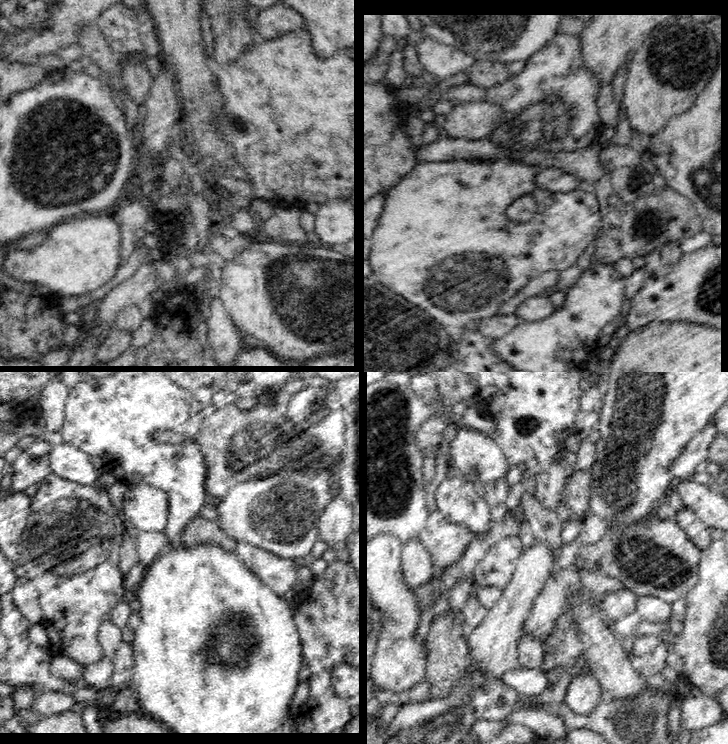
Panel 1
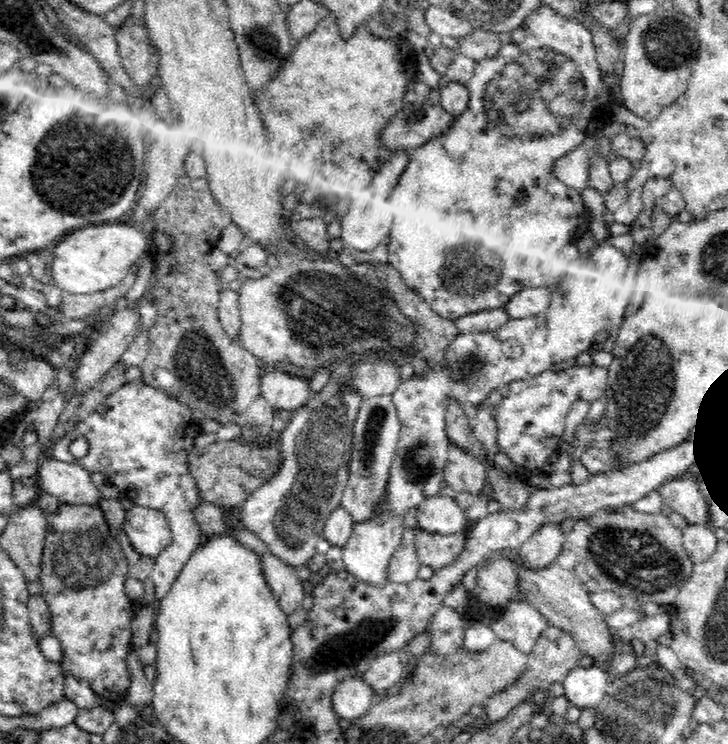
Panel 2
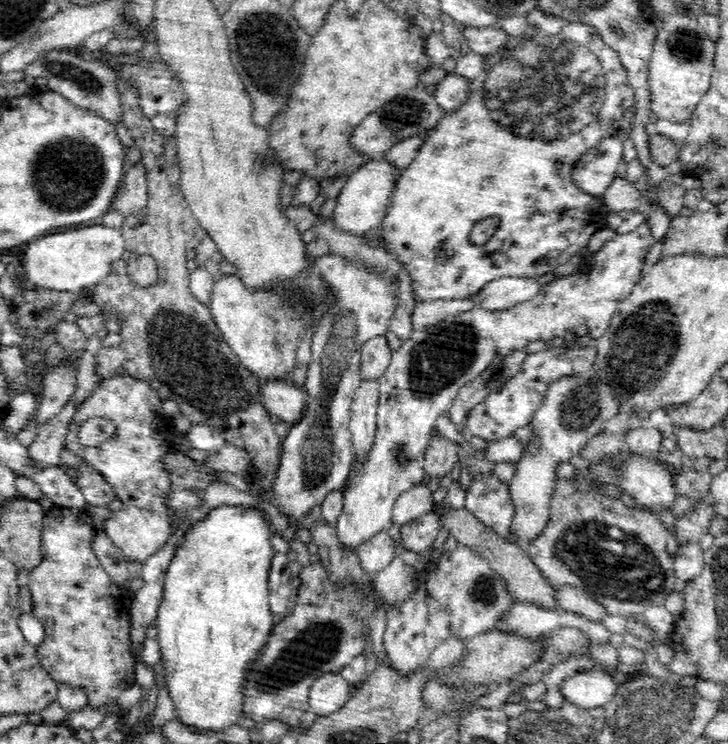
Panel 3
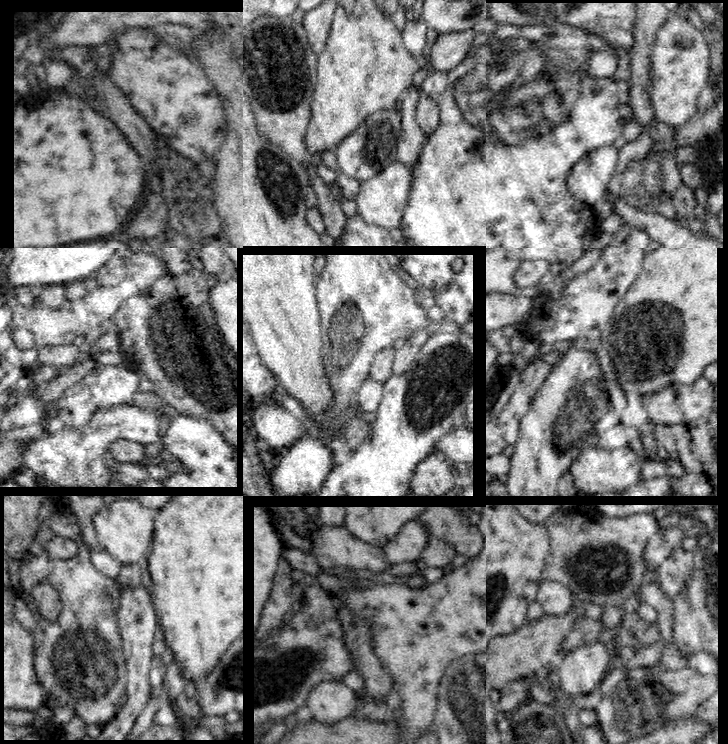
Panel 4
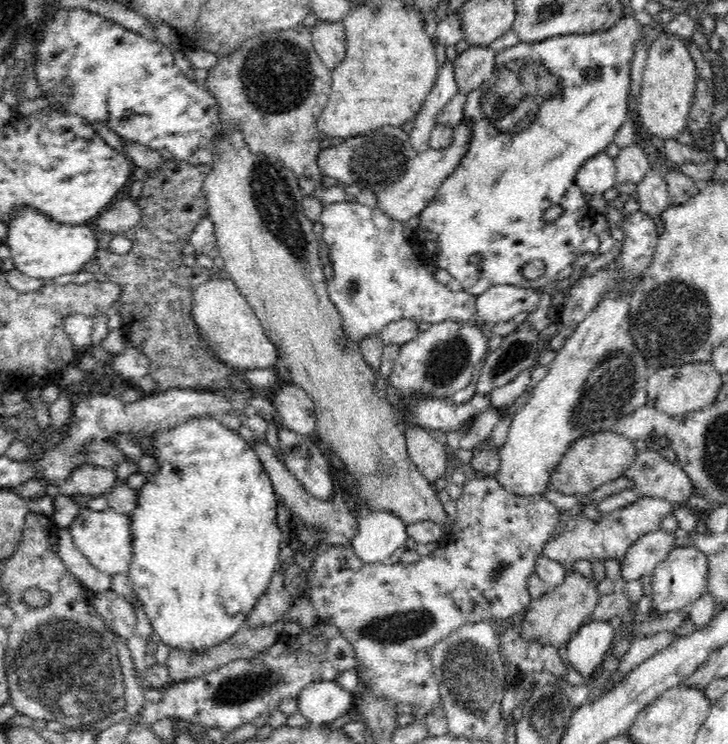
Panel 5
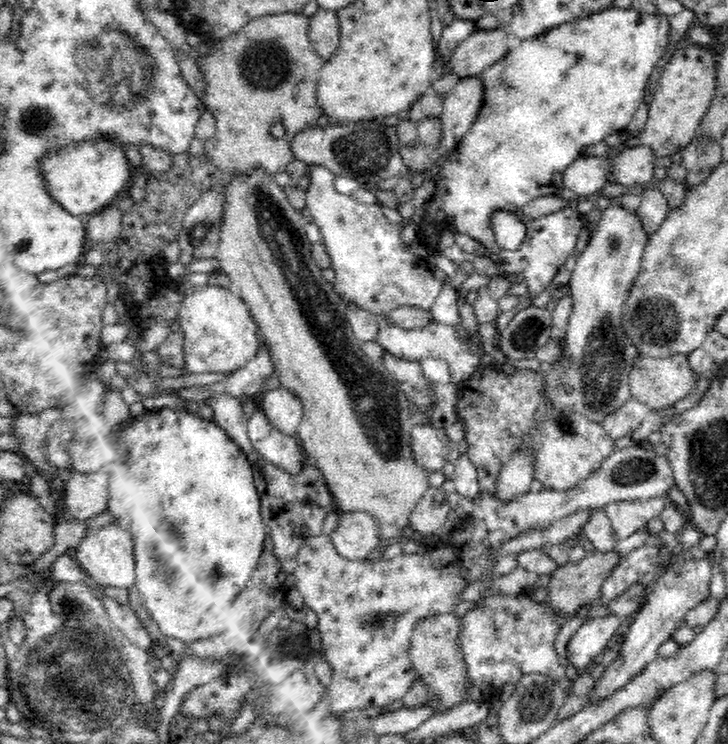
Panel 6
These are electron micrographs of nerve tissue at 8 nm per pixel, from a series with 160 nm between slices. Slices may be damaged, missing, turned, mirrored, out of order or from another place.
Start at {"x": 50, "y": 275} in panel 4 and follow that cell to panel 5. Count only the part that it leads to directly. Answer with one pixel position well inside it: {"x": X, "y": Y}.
{"x": 45, "y": 249}

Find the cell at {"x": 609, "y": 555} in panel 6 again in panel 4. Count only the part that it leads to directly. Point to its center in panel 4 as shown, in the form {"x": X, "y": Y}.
{"x": 535, "y": 646}

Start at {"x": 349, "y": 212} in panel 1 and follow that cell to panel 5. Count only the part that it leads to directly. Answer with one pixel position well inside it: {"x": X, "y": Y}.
{"x": 411, "y": 196}

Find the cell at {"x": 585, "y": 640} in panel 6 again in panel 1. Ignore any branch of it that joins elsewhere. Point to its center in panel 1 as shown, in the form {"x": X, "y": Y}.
{"x": 585, "y": 693}

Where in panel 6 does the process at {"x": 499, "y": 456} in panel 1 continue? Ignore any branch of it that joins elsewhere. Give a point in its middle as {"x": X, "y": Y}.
{"x": 430, "y": 447}

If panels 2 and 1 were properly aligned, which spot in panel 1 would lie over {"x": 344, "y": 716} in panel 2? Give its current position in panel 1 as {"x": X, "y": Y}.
{"x": 332, "y": 701}

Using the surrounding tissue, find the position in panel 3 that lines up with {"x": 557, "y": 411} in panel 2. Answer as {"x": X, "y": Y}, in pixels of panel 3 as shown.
{"x": 538, "y": 398}

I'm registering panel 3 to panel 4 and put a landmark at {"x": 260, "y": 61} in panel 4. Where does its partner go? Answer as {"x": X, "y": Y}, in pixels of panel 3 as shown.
{"x": 249, "y": 52}

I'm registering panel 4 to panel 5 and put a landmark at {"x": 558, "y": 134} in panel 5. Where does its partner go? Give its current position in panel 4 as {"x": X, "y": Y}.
{"x": 550, "y": 130}

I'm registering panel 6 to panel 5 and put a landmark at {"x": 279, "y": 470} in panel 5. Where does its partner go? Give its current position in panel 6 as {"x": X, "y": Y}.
{"x": 259, "y": 464}

